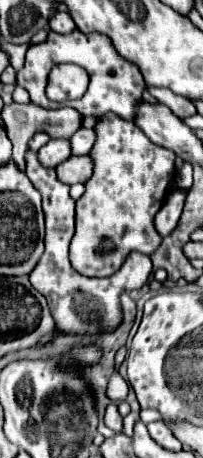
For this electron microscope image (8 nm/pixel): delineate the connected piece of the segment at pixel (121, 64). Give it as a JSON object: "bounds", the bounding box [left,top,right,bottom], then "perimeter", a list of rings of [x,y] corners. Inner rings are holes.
{"bounds":[16,29,146,119],"perimeter":[[[74,29],[72,33],[56,33],[48,31],[48,39],[36,45],[30,45],[26,53],[24,67],[16,73],[16,83],[24,87],[30,93],[30,99],[46,109],[58,109],[58,107],[72,107],[76,109],[82,117],[88,115],[100,115],[100,113],[116,113],[122,119],[132,119],[134,117],[134,103],[142,99],[142,91],[146,89],[144,79],[134,63],[124,59],[112,45],[112,41],[102,35],[102,33],[82,33],[80,29]],[[56,63],[76,63],[84,67],[90,75],[90,87],[80,97],[78,101],[64,101],[64,103],[54,103],[46,97],[44,87],[46,87],[46,77]]]}

